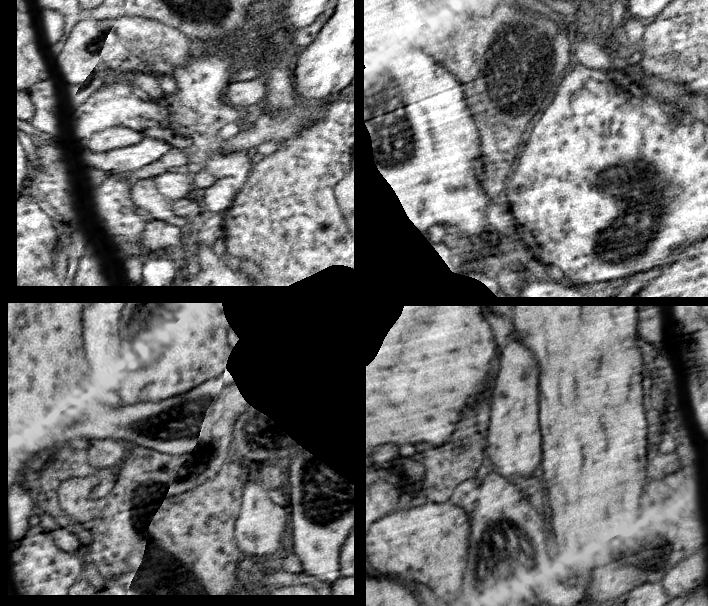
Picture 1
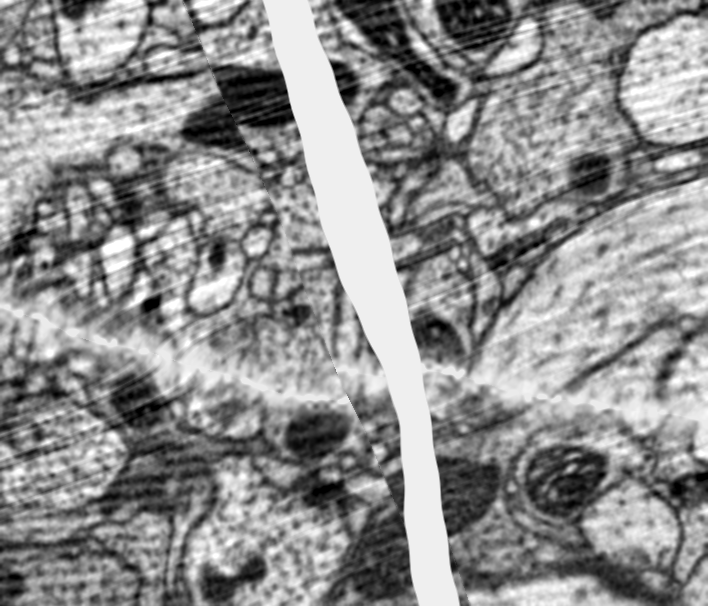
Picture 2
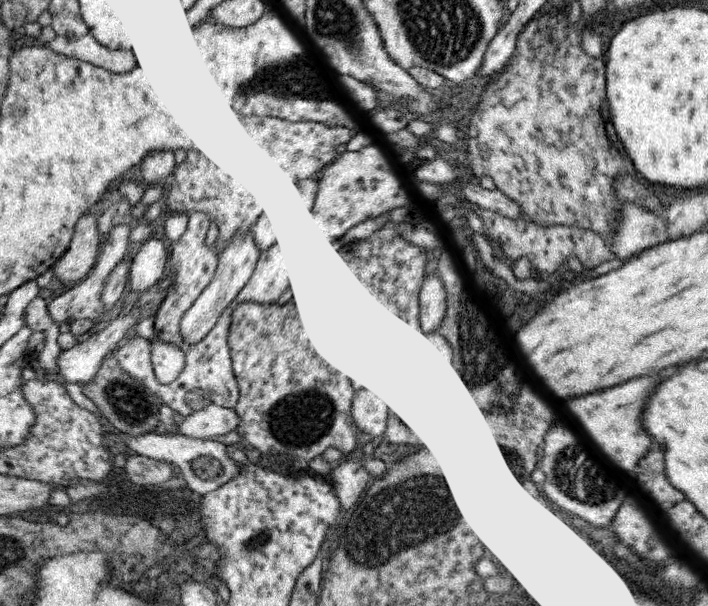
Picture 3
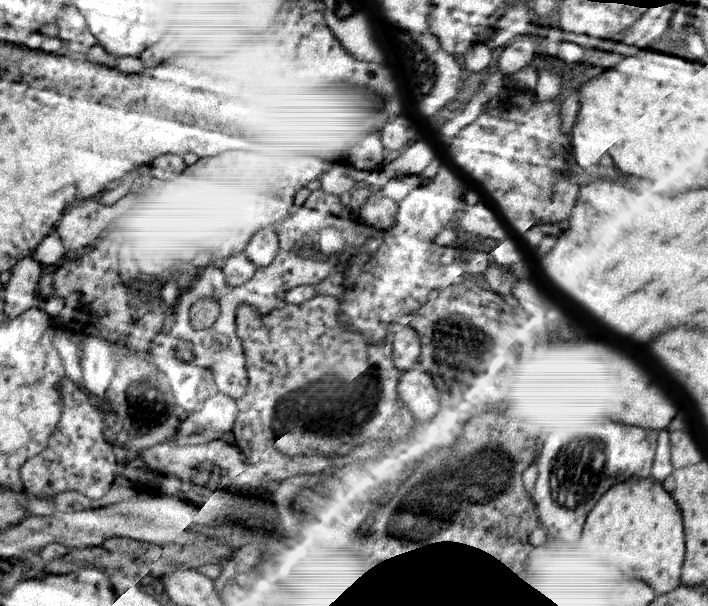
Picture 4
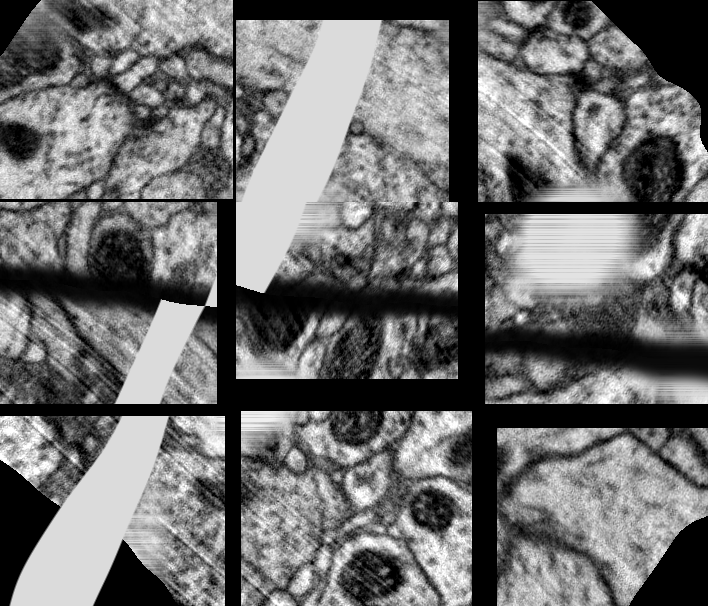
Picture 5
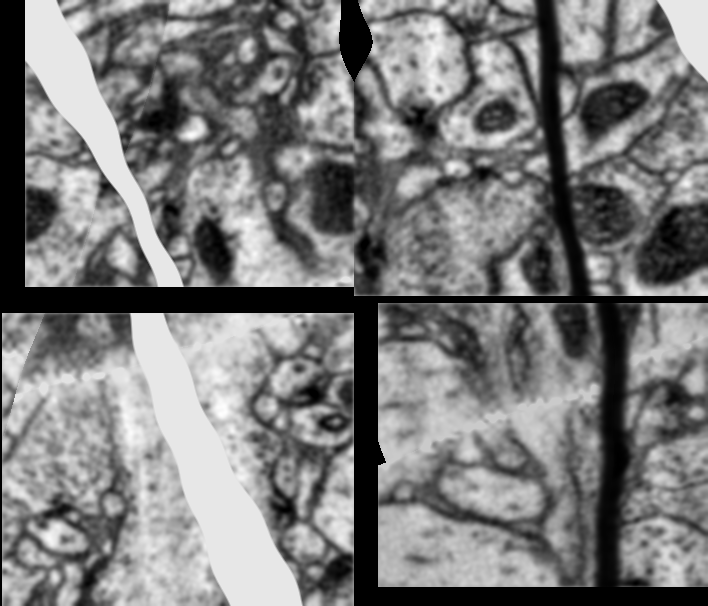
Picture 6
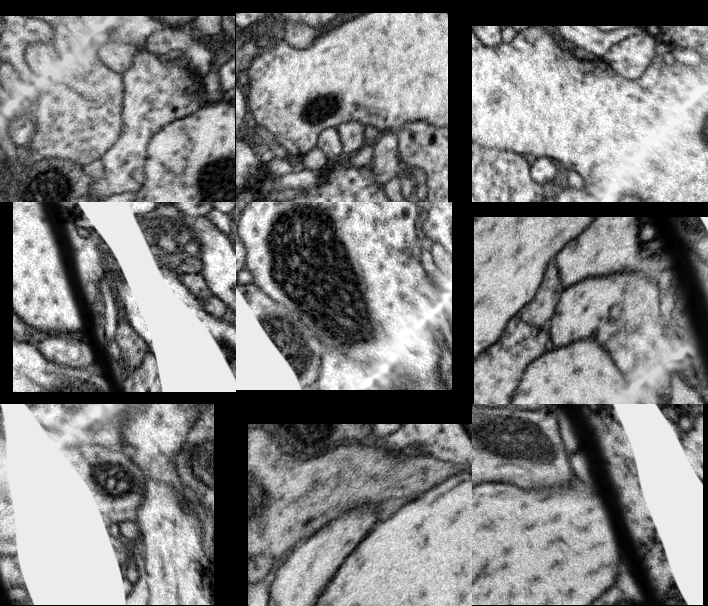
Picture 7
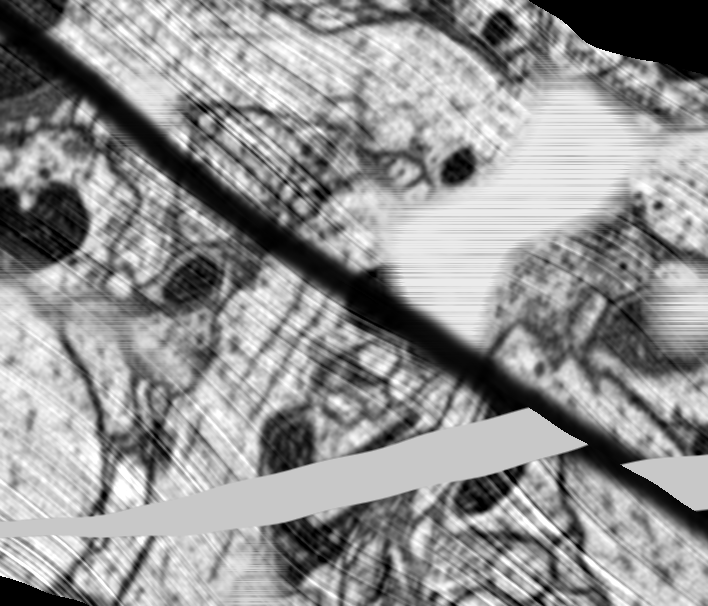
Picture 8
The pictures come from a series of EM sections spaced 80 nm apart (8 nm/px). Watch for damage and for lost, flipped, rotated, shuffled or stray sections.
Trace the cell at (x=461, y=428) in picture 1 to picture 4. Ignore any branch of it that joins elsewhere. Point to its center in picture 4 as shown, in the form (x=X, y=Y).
(x=684, y=454)

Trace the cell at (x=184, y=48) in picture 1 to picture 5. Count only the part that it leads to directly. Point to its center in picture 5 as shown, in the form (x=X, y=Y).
(x=363, y=186)

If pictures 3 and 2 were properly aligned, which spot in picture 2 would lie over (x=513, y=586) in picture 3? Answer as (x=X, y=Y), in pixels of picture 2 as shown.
(x=555, y=561)

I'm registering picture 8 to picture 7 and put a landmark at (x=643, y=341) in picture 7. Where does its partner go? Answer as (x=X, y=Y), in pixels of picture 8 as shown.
(x=435, y=578)

